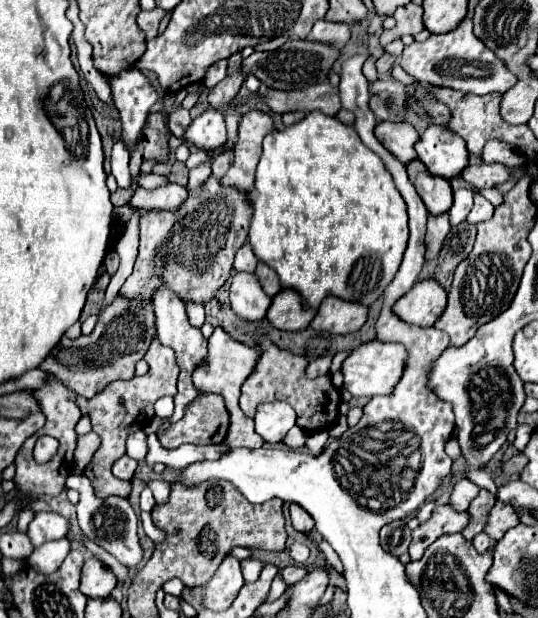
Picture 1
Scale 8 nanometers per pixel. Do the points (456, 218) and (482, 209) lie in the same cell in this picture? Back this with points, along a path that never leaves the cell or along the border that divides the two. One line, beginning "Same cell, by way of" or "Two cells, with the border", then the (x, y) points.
Two cells, with the border (466, 221), (467, 216), (469, 215), (469, 212), (471, 212), (473, 207), (475, 194), (478, 193)

